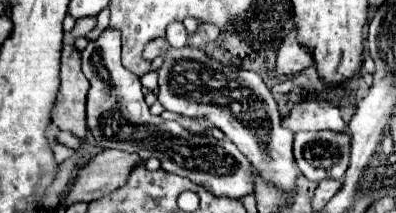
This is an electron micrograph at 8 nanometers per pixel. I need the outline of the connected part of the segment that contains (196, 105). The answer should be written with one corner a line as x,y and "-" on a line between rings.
193,46
169,48
161,54
163,64
159,74
159,102
165,110
183,114
187,118
205,118
219,128
261,172
285,192
293,192
293,182
299,176
293,158
293,132
281,126
281,114
271,90
263,78
251,70
239,70
219,64
203,50

